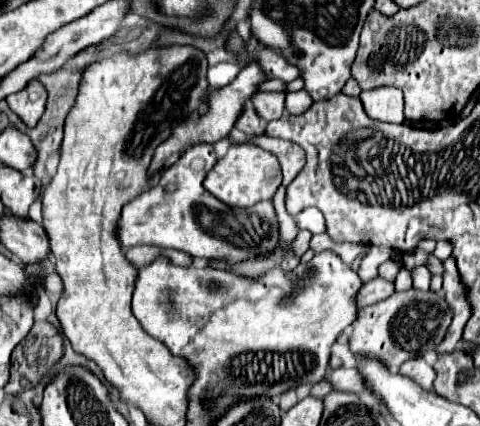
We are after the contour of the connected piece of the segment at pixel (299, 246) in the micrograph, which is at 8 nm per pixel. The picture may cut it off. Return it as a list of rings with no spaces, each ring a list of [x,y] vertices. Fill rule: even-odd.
[[[299,230],[295,242],[293,242],[293,250],[297,256],[303,256],[305,250],[309,250],[309,240],[311,240],[311,232],[309,230]]]

